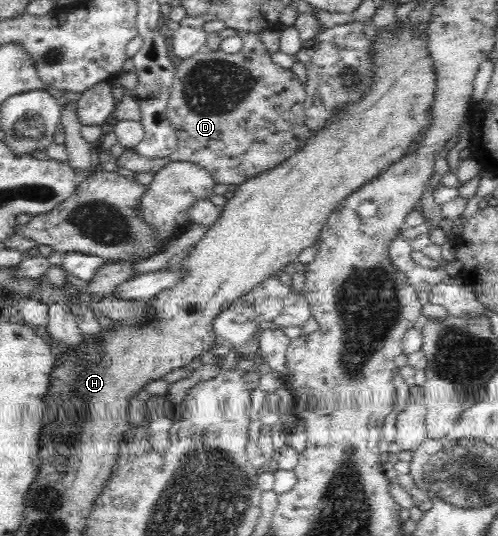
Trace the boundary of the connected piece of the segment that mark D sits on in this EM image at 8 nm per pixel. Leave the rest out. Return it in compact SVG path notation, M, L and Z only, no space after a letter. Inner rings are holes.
M230 28L209 33L200 51L190 59L184 59L174 73L165 112L177 135L177 150L168 157L149 160L136 154L134 149L125 149L117 165L133 173L155 174L170 162L192 162L209 171L217 184L227 183L231 188L240 186L262 171L274 169L298 151L298 147L303 147L313 131L305 122L305 86L300 84L292 70L274 63L272 57L258 33ZM232 36L240 37L242 48L237 53L228 54L221 49L221 43Z

